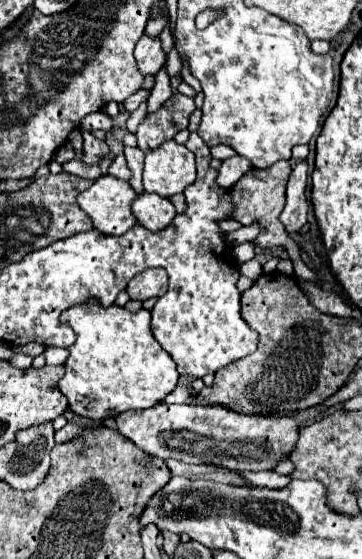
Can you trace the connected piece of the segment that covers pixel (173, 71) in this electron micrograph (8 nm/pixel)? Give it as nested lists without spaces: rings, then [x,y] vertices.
[[[171,49],[171,53],[167,55],[167,73],[169,77],[181,77],[181,63],[179,63],[179,57],[175,55],[175,49]]]

